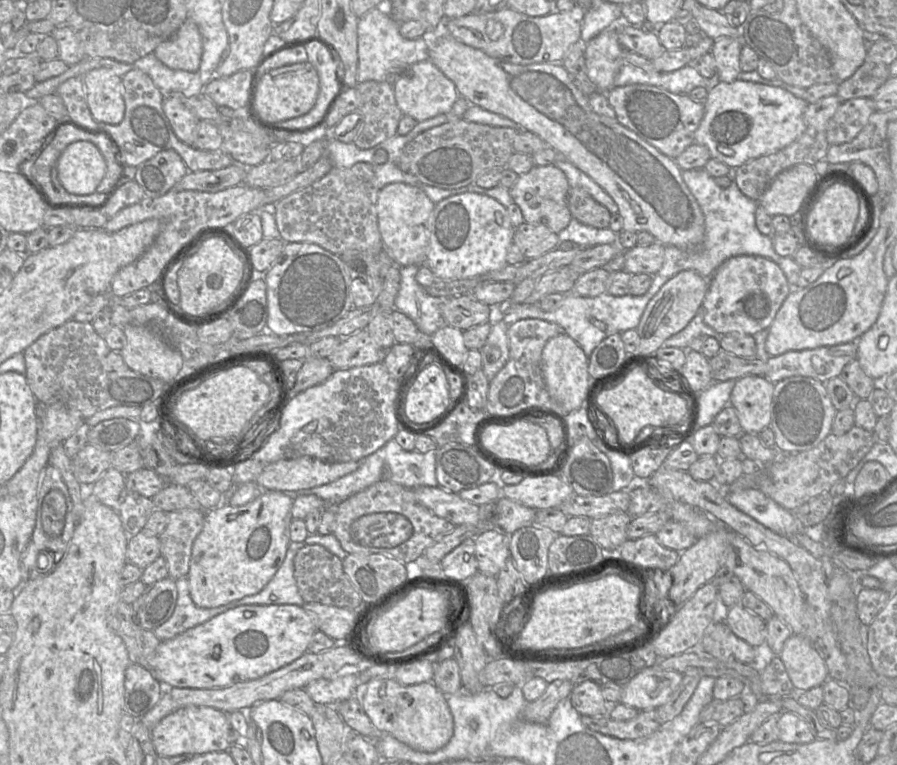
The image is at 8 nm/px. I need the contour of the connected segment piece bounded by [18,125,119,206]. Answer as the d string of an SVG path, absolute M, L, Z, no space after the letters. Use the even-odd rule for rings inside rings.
M66 125L63 126L56 133L55 136L49 136L45 138L42 142L42 151L40 152L40 154L34 153L26 160L24 160L18 167L18 171L21 172L26 177L27 181L35 188L35 190L38 192L43 202L54 205L82 206L82 205L95 205L104 198L104 195L101 194L101 192L113 184L118 175L119 168L114 160L113 155L107 148L107 141L105 138L81 131L71 125ZM77 141L88 141L93 143L101 152L106 163L105 176L101 181L101 183L99 184L99 186L97 187L95 193L90 195L82 196L71 194L64 189L64 187L61 185L58 179L57 174L58 159L68 145Z

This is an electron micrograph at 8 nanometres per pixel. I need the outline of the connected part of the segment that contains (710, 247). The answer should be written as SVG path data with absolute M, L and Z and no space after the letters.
M695 168L691 170L682 170L682 177L694 197L696 198L705 217L705 234L704 239L700 246L696 249L683 250L676 246L672 246L677 249L681 255L686 255L690 258L691 263L696 265L696 272L705 278L710 278L717 268L725 262L727 259L739 256L739 255L754 255L762 256L774 261L784 272L787 281L792 286L796 287L796 283L799 279L802 267L792 258L779 255L773 247L772 236L762 234L756 226L755 215L758 207L758 202L747 197L741 192L736 183L736 168L730 168L728 177L731 180L731 185L728 188L721 188L717 185L715 178L712 177L705 168Z

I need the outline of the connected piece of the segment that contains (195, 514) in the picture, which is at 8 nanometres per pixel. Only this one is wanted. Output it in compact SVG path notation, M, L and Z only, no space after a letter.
M181 509L168 513L168 524L158 536L160 556L167 562L168 576L174 580L187 576L192 546L204 525L203 509Z

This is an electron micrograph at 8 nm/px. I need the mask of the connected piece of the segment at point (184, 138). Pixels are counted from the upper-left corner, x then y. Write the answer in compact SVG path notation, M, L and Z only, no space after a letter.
M165 95L162 108L177 138L186 145L193 146L195 129L199 119L172 95Z

